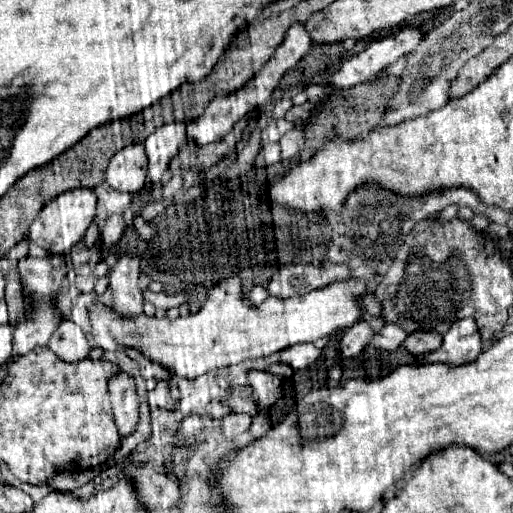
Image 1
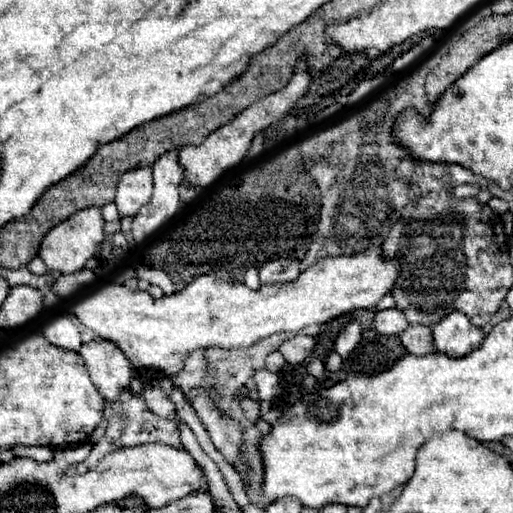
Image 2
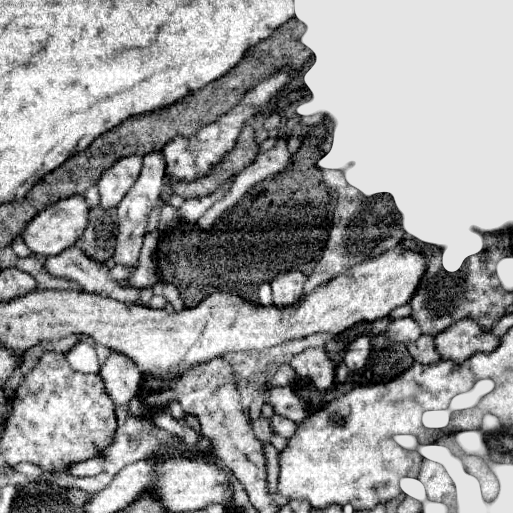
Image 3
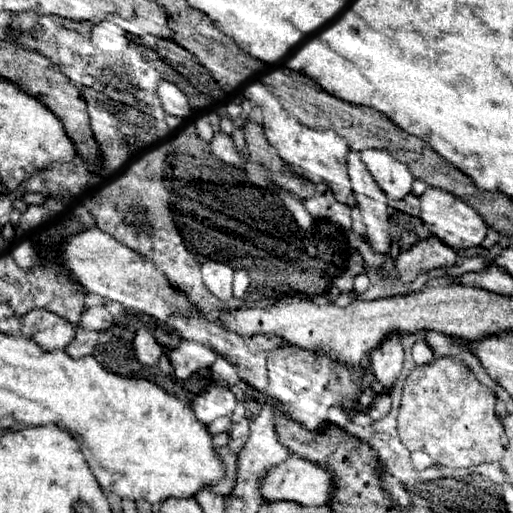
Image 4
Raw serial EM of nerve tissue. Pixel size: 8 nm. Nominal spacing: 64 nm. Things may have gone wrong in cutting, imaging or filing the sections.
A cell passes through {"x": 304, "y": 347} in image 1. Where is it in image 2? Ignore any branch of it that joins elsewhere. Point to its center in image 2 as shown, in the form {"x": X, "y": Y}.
{"x": 296, "y": 351}

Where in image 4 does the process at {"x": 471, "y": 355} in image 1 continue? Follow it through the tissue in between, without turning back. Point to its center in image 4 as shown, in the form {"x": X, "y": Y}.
{"x": 51, "y": 332}

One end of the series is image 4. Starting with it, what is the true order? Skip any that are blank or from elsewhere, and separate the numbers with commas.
4, 3, 2, 1

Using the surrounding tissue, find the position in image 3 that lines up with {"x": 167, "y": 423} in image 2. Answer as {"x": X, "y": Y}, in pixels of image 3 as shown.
{"x": 178, "y": 436}

